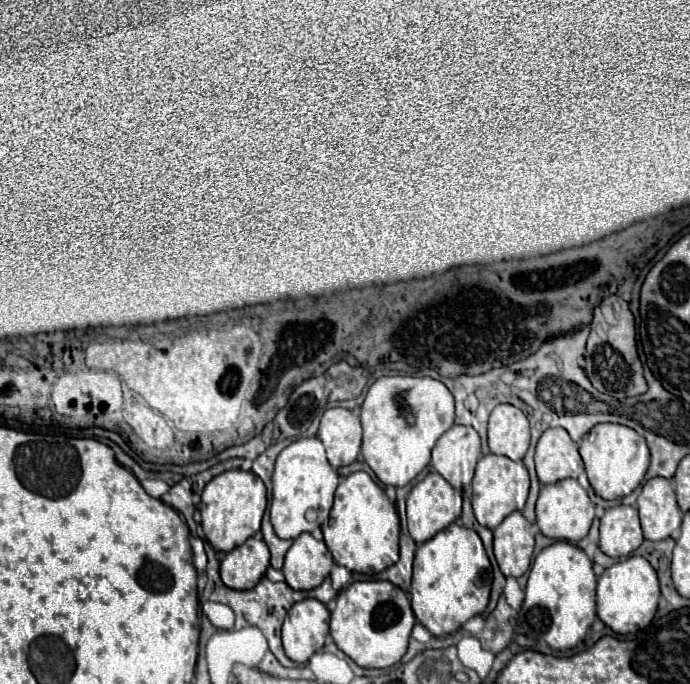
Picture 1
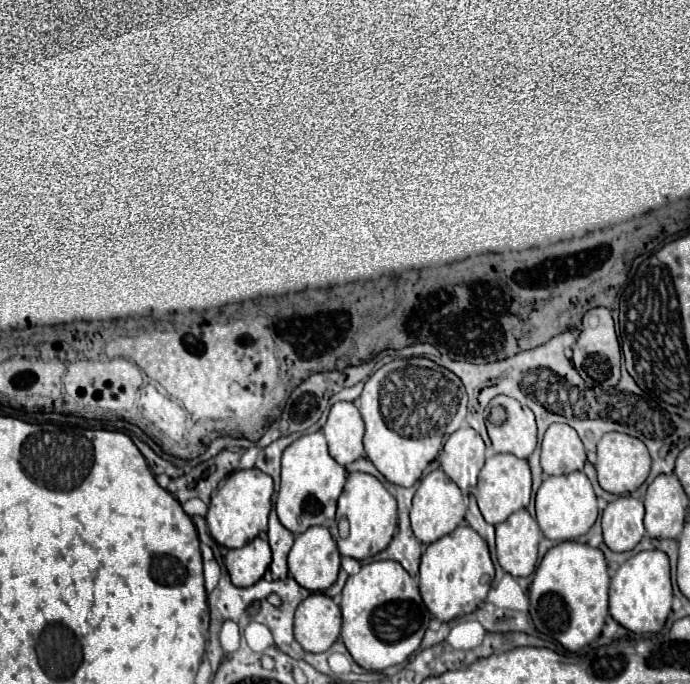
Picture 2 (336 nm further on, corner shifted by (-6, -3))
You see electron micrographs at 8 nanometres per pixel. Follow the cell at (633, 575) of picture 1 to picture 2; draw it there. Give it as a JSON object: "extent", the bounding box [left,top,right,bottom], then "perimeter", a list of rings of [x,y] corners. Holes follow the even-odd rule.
{"extent":[609,551,673,633],"perimeter":[[[639,551],[629,557],[613,575],[609,587],[609,613],[625,629],[633,633],[657,633],[663,629],[673,601],[669,557],[659,551]]]}

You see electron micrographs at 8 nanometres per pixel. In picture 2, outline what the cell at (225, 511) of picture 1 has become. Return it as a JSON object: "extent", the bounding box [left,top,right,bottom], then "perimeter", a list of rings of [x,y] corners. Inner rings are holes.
{"extent":[205,467,273,549],"perimeter":[[[257,467],[233,471],[211,497],[209,511],[205,515],[211,537],[227,549],[237,549],[253,541],[261,531],[267,531],[271,497],[273,497],[273,479],[267,473],[259,471]]]}

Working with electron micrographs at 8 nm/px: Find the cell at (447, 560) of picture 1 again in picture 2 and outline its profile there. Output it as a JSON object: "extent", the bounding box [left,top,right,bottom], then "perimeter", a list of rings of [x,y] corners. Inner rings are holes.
{"extent":[419,525,495,621],"perimeter":[[[461,525],[453,533],[427,545],[420,560],[419,589],[423,603],[431,615],[435,615],[439,621],[451,621],[475,611],[485,601],[493,577],[495,569],[487,543],[469,525]]]}

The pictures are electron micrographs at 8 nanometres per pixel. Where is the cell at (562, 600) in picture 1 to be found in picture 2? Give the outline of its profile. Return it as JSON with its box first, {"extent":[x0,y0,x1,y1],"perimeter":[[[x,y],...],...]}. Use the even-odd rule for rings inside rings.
{"extent":[529,541,609,651],"perimeter":[[[563,541],[545,553],[535,571],[529,587],[529,613],[541,633],[557,639],[567,651],[579,651],[601,635],[609,613],[607,591],[609,573],[601,549],[579,541]]]}

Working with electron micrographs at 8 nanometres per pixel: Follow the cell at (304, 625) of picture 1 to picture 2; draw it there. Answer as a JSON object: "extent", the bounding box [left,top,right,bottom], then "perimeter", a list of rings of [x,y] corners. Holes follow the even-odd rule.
{"extent":[295,593,341,653],"perimeter":[[[311,593],[295,613],[295,639],[309,653],[327,651],[341,633],[341,609],[323,595]]]}

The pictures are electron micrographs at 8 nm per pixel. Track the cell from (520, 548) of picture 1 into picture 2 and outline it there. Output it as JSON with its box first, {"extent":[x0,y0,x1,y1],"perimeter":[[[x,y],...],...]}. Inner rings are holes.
{"extent":[495,509,541,577],"perimeter":[[[521,509],[495,525],[497,533],[497,561],[503,571],[513,577],[529,577],[537,567],[537,545],[541,529],[537,521]]]}

